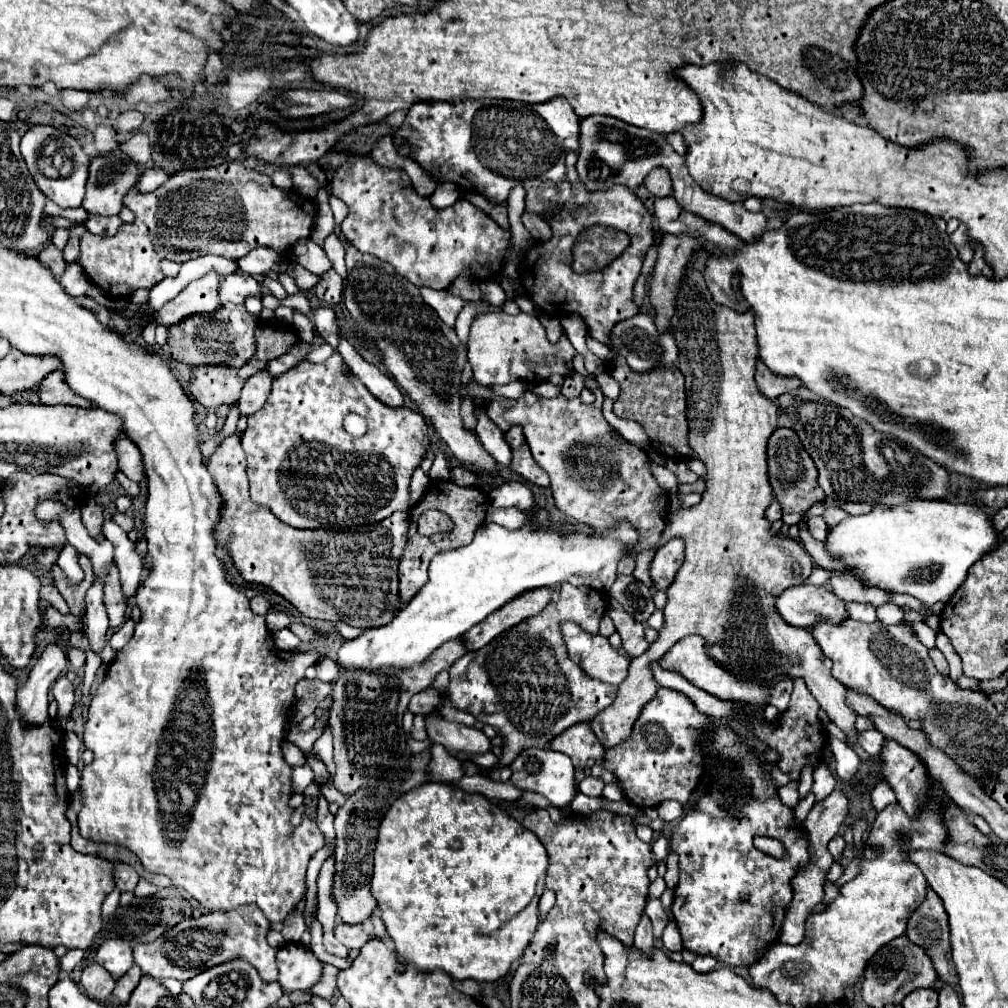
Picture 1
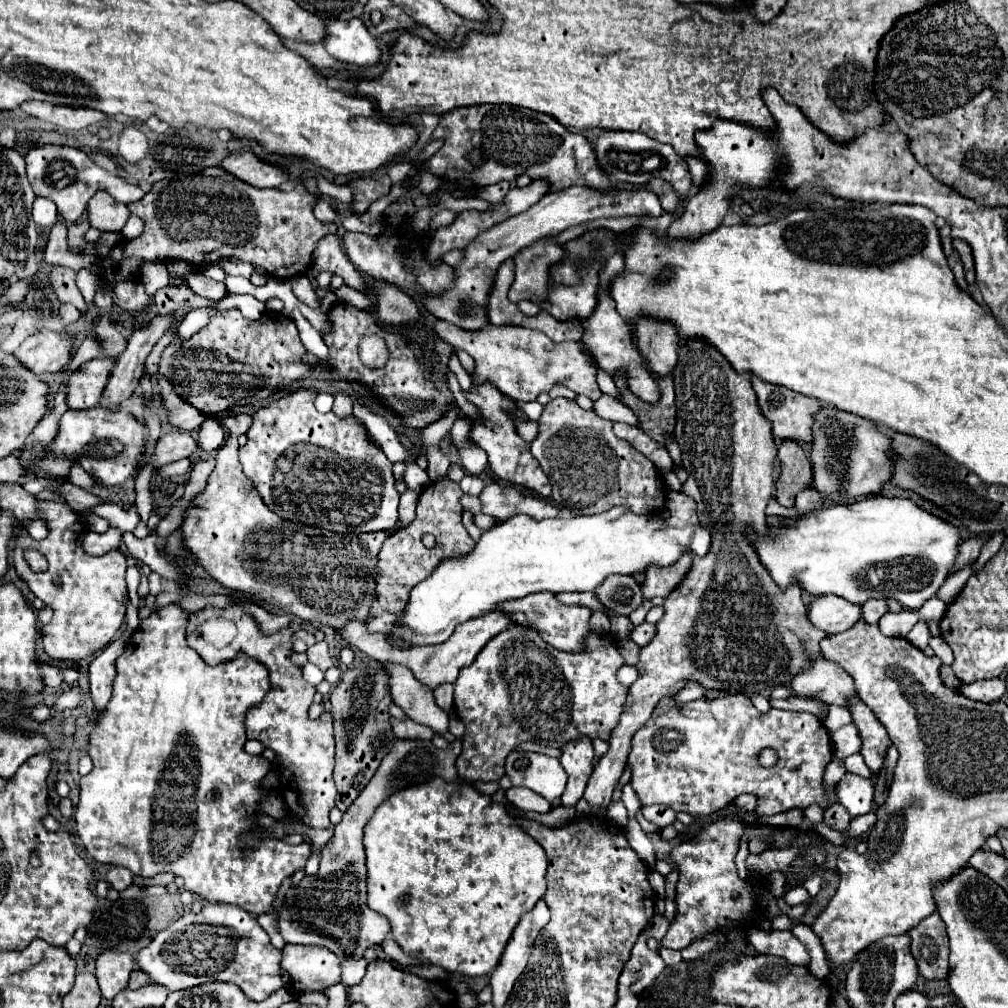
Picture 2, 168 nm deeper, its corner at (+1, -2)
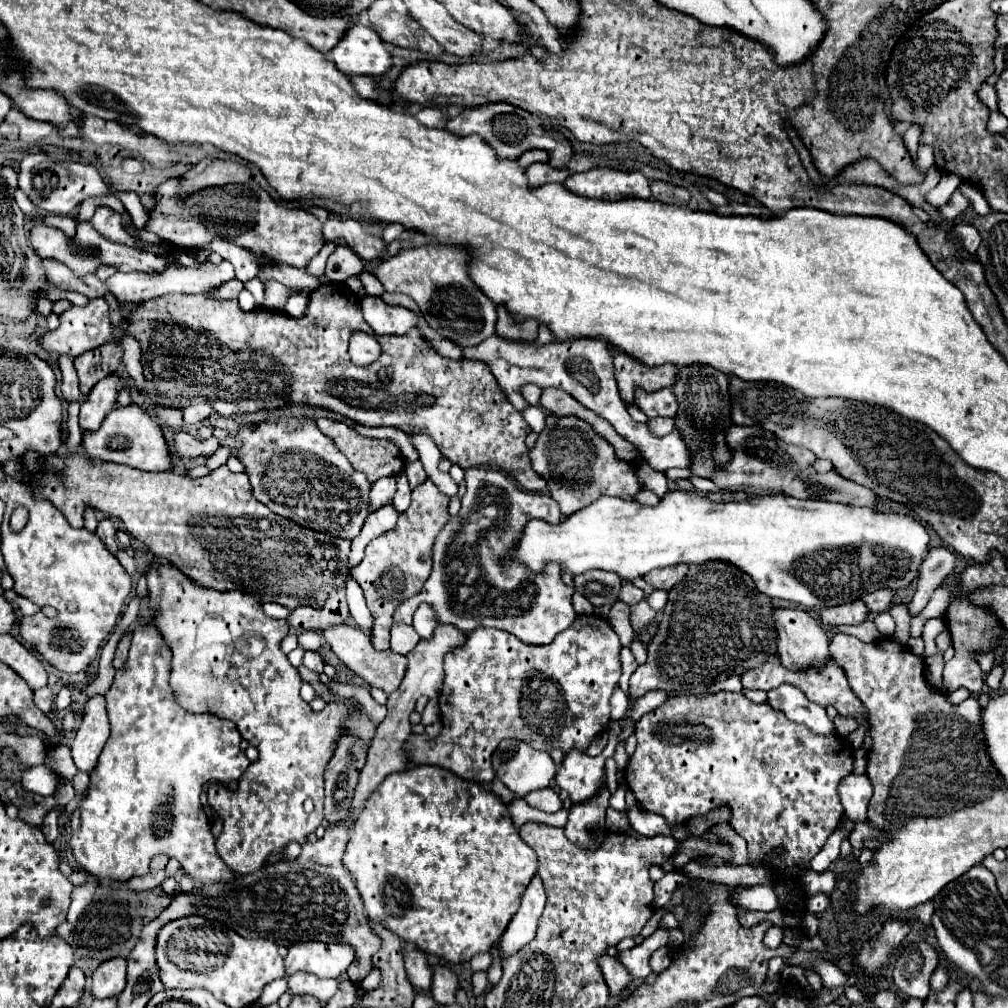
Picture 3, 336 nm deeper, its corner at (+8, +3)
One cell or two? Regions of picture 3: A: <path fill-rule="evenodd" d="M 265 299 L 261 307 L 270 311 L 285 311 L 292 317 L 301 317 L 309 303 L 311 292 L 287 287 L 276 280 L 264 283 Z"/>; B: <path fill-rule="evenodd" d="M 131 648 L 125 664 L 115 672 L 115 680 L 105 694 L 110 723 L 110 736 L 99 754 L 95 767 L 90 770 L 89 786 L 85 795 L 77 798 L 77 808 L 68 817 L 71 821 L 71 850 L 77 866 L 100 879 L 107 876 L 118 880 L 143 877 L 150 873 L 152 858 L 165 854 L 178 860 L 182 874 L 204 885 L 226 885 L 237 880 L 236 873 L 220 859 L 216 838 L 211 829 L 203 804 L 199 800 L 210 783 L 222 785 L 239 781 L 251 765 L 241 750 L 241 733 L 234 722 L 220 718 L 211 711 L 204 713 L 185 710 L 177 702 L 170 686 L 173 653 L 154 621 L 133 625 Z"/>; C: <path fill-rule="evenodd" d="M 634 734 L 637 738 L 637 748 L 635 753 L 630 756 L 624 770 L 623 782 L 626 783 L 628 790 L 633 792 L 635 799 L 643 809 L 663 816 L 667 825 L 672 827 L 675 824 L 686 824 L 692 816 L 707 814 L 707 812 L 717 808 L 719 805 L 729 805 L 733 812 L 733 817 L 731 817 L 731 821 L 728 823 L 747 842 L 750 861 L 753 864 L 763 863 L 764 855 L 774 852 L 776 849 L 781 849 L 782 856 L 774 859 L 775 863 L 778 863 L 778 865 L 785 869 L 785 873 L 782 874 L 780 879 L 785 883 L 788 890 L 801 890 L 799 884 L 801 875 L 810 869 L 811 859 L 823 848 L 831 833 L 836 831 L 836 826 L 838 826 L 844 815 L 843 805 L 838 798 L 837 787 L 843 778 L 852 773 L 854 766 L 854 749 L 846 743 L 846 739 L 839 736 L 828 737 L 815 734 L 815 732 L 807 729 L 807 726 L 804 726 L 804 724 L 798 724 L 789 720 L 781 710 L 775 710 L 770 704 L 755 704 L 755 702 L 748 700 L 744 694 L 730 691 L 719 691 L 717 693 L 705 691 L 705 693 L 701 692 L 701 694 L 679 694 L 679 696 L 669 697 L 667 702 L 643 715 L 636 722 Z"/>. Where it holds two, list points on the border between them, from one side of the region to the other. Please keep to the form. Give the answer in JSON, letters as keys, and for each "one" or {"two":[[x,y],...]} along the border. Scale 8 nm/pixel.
{"A":{"two":[[308,297],[300,293],[292,294],[285,302],[284,310]]},"B":"one","C":"one"}

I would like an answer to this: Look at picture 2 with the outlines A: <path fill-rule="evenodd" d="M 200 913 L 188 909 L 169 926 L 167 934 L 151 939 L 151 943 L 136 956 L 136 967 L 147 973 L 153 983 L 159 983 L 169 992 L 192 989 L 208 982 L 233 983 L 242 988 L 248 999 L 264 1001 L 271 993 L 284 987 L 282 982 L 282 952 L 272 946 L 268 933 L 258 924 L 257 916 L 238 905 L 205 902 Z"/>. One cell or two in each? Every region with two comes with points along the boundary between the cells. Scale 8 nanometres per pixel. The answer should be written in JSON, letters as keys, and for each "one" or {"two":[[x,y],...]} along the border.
{"A":"one"}

